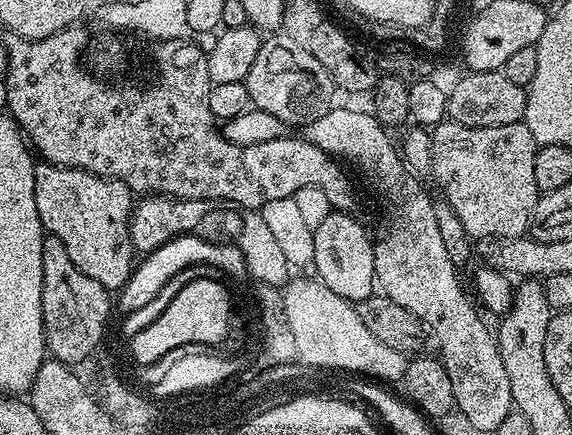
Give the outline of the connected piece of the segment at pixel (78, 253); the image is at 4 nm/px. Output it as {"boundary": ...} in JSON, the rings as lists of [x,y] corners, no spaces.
{"boundary":[[[39,162],[35,165],[35,197],[37,198],[37,214],[43,223],[44,233],[57,237],[63,243],[65,251],[69,253],[69,258],[73,261],[73,266],[77,266],[77,270],[81,270],[81,274],[89,274],[89,278],[93,278],[93,282],[101,282],[101,286],[107,289],[108,293],[115,294],[123,289],[129,282],[137,264],[137,248],[131,234],[133,223],[133,200],[131,204],[133,193],[131,189],[125,187],[121,180],[107,180],[104,176],[94,176],[92,172],[83,172],[79,168],[58,168],[56,164]]]}

